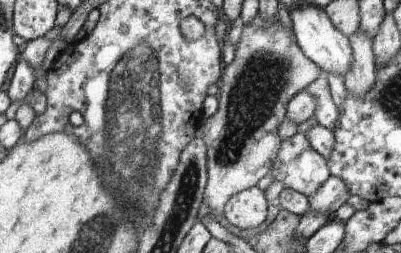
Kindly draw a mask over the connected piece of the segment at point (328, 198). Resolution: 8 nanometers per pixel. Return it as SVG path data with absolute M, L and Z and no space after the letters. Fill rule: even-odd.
M331 176L317 189L316 193L310 196L311 212L316 211L331 217L331 212L335 212L347 203L350 195L345 181L341 180L341 177Z

